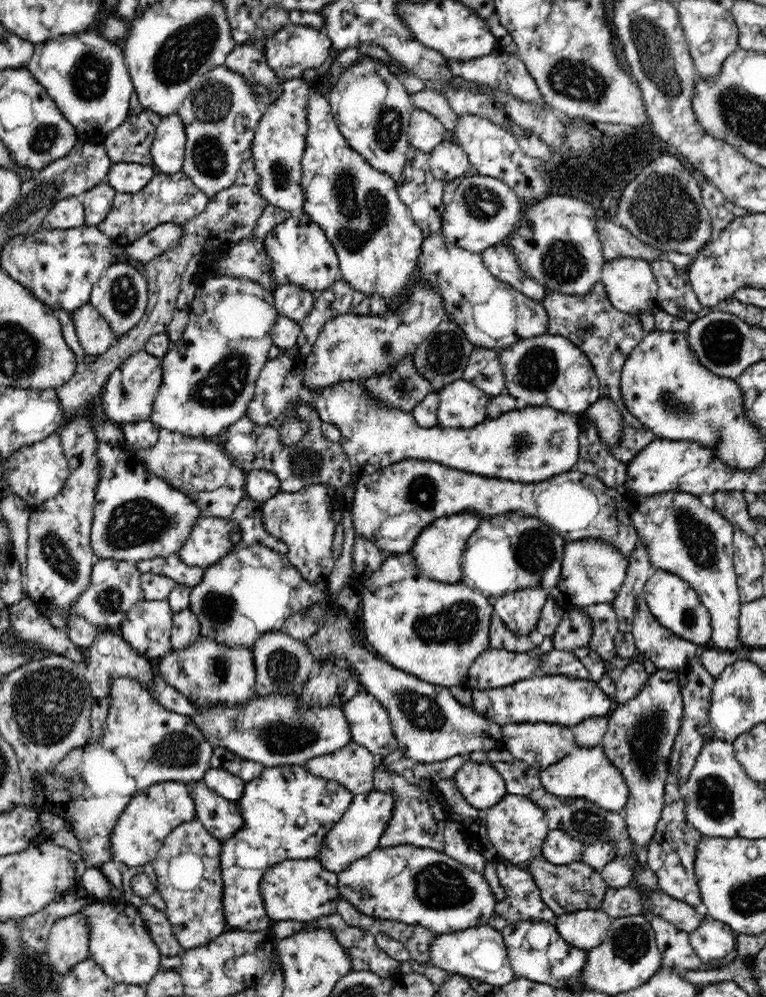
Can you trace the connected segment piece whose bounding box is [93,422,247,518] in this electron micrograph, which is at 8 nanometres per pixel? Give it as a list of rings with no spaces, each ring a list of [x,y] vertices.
[[[106,422],[106,424],[94,426],[93,429],[99,441],[120,443],[130,452],[136,454],[148,471],[163,478],[176,490],[193,498],[199,504],[202,515],[220,518],[231,516],[233,510],[238,506],[238,502],[246,498],[245,478],[247,474],[244,471],[240,474],[242,484],[238,484],[238,482],[226,484],[232,476],[238,474],[238,468],[236,468],[238,466],[217,439],[186,437],[186,435],[166,430],[166,428],[160,428],[158,442],[150,448],[140,450],[125,444],[124,433],[122,433],[120,424]]]

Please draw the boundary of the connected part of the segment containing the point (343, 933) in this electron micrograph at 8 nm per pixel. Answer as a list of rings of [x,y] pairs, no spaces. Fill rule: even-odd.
[[[338,913],[304,925],[310,928],[331,928],[342,942],[342,947],[346,947],[350,953],[352,971],[372,971],[391,979],[400,975],[400,961],[390,958],[377,946],[374,930],[363,931],[348,926]]]

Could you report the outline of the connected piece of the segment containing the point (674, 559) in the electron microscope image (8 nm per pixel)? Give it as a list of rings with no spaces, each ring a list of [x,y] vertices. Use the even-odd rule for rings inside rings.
[[[670,491],[630,498],[629,511],[641,542],[647,546],[651,563],[667,573],[678,575],[698,593],[700,602],[711,616],[712,647],[739,654],[744,645],[739,637],[740,607],[744,603],[737,587],[733,563],[735,525],[716,509],[706,508],[697,495]]]

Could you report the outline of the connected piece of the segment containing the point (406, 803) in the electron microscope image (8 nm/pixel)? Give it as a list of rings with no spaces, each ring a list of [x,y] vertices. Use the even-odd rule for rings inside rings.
[[[379,757],[378,764],[374,766],[372,791],[390,793],[394,802],[391,818],[388,820],[388,824],[386,824],[386,828],[384,828],[376,847],[388,848],[412,844],[420,848],[433,848],[438,852],[445,852],[442,826],[450,820],[450,814],[441,795],[435,788],[417,788],[410,784],[403,776],[390,772],[385,767],[383,757]]]

